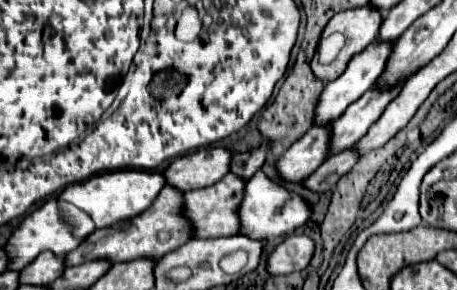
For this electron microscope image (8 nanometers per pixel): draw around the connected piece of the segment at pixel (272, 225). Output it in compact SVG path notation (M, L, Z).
M257 171L247 183L245 183L245 199L241 201L241 207L237 211L241 215L241 231L243 235L249 235L257 241L267 241L271 237L281 237L293 233L297 227L301 227L311 217L311 207L301 201L299 195L289 193L283 185L273 183L263 171Z

